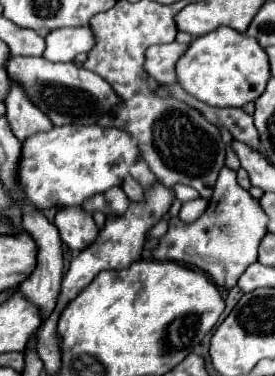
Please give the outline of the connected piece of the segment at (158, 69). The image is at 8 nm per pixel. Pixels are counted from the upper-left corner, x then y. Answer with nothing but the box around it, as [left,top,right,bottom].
[145,41,187,83]

